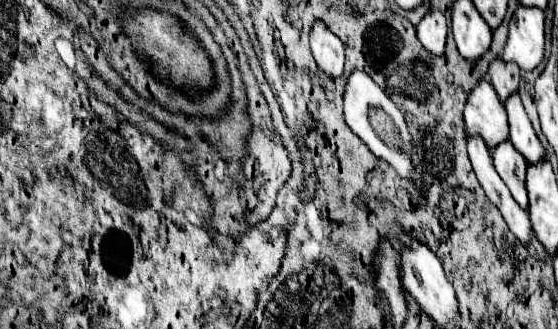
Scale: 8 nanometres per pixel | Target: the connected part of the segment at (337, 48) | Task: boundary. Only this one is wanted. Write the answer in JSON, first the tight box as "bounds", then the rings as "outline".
{"bounds":[310,21,344,77],"outline":[[[314,21],[310,31],[310,47],[312,55],[322,71],[326,71],[332,77],[342,77],[344,71],[344,43],[340,37],[336,37],[324,21]]]}

